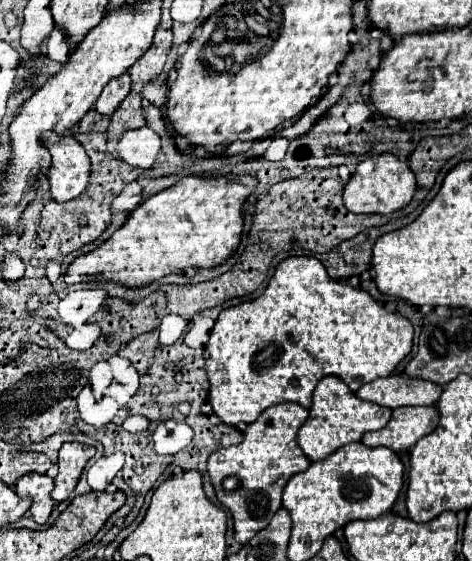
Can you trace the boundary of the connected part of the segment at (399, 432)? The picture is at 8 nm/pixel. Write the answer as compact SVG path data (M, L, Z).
M407 406L395 408L385 428L367 432L361 442L367 446L387 446L395 452L409 450L415 442L435 430L439 412L435 406Z

